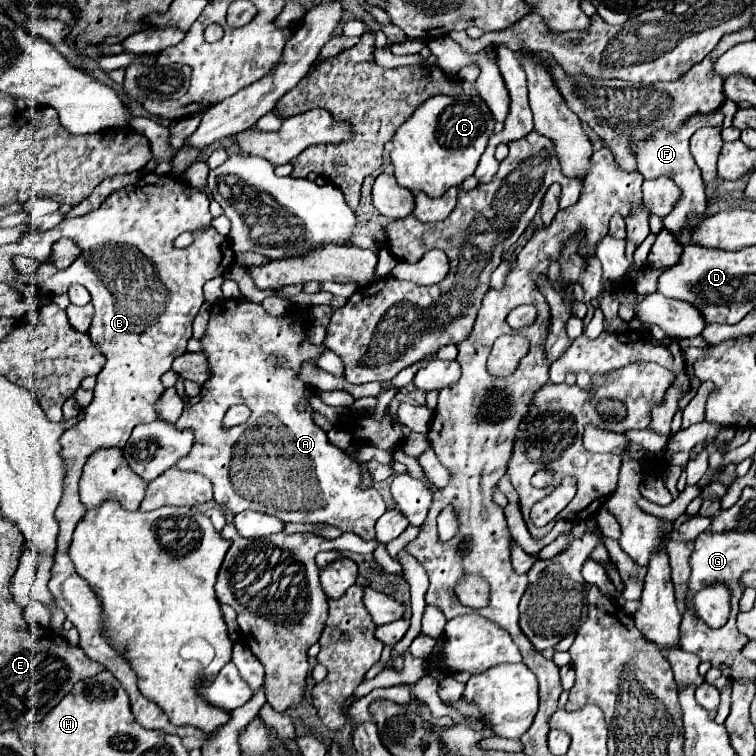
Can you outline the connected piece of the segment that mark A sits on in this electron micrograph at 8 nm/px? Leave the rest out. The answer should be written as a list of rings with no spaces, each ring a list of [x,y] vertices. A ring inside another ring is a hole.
[[[222,299],[222,301],[218,301],[216,305],[212,305],[212,309],[210,309],[210,321],[208,321],[206,333],[204,333],[204,337],[200,339],[200,343],[202,343],[202,347],[204,347],[202,351],[204,351],[204,355],[206,355],[206,359],[208,359],[210,377],[208,377],[208,381],[202,385],[200,401],[198,401],[196,405],[192,405],[190,409],[186,409],[186,411],[180,415],[180,419],[176,421],[176,425],[178,425],[180,429],[194,429],[196,441],[194,441],[194,447],[192,447],[190,455],[184,457],[184,459],[180,459],[180,461],[176,463],[176,467],[182,469],[182,471],[200,473],[200,475],[204,475],[206,479],[210,479],[212,489],[214,489],[214,503],[218,503],[220,507],[224,507],[224,509],[228,509],[228,511],[232,511],[232,513],[238,513],[238,511],[244,511],[244,509],[252,509],[252,511],[260,511],[260,513],[266,511],[266,515],[274,515],[274,517],[282,519],[284,523],[286,523],[286,521],[290,521],[290,523],[324,523],[324,525],[334,525],[334,527],[338,527],[338,529],[342,529],[342,531],[358,533],[358,535],[364,537],[364,539],[374,539],[374,523],[376,523],[378,517],[386,511],[386,503],[384,503],[382,495],[380,495],[374,487],[364,489],[364,491],[358,487],[358,483],[360,483],[360,469],[358,469],[358,463],[354,463],[342,449],[334,447],[334,445],[328,441],[326,431],[314,423],[314,417],[312,417],[312,415],[314,415],[314,409],[310,407],[310,399],[312,399],[318,391],[316,391],[314,385],[310,385],[310,383],[306,383],[306,381],[300,379],[300,365],[302,365],[304,361],[310,361],[312,365],[316,365],[316,359],[318,359],[324,351],[328,351],[324,345],[314,345],[314,343],[310,343],[308,329],[310,329],[310,313],[304,311],[304,309],[292,309],[292,311],[288,311],[288,313],[282,315],[282,317],[272,317],[270,313],[264,311],[262,305],[250,303],[250,301],[244,301],[244,299]],[[270,357],[282,357],[282,359],[284,359],[284,365],[272,363]],[[232,405],[246,405],[246,407],[250,407],[252,415],[250,415],[250,419],[248,419],[246,423],[226,429],[226,427],[222,425],[222,419],[224,419],[226,409],[232,407]]]

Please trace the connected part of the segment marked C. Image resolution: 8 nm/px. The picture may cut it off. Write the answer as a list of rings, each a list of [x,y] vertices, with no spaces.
[[[464,91],[458,97],[436,95],[428,99],[398,127],[392,139],[394,149],[390,159],[398,185],[412,193],[424,191],[428,197],[440,197],[446,189],[462,185],[464,179],[474,175],[494,133],[494,123],[494,115],[490,115],[490,109],[478,99],[476,91]]]

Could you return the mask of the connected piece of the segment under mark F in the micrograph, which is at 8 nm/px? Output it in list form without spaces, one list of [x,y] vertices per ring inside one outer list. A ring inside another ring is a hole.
[[[714,111],[714,113],[708,113],[708,115],[692,115],[684,127],[676,133],[670,133],[670,131],[656,131],[652,139],[640,143],[634,151],[636,151],[636,157],[638,157],[638,171],[644,175],[644,179],[658,179],[658,177],[670,177],[678,189],[682,191],[680,199],[674,203],[674,209],[662,219],[664,227],[676,237],[680,239],[684,235],[684,231],[688,229],[688,223],[690,219],[694,217],[704,217],[706,211],[708,211],[708,197],[706,197],[706,185],[700,177],[700,171],[698,171],[698,165],[694,163],[694,157],[690,155],[690,149],[688,149],[688,141],[692,137],[694,131],[702,129],[702,127],[720,127],[722,125],[722,111]]]

